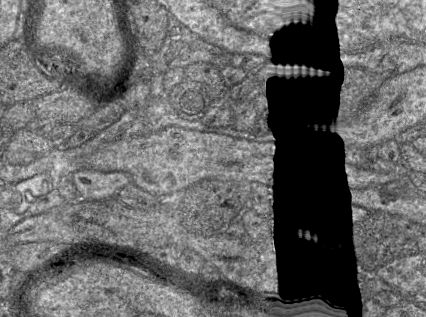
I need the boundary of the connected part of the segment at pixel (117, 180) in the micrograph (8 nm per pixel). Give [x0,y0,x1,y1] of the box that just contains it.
[72,168,132,201]

